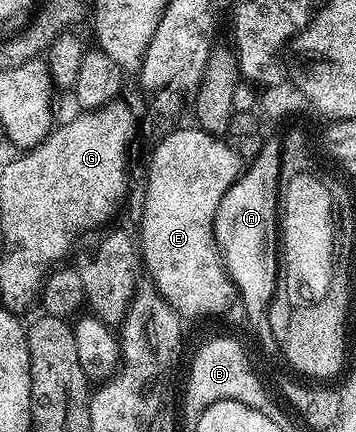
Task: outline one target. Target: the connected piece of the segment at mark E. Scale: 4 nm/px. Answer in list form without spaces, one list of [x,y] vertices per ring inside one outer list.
[[[196,125],[184,127],[181,131],[172,131],[156,148],[152,151],[152,160],[148,163],[148,179],[144,183],[144,212],[140,216],[138,223],[140,223],[140,251],[142,254],[143,264],[148,267],[152,273],[154,285],[156,289],[168,300],[168,304],[176,311],[176,314],[181,317],[187,315],[218,315],[223,316],[229,306],[238,299],[238,292],[236,284],[233,283],[232,278],[228,276],[228,270],[224,267],[224,261],[220,258],[220,246],[216,244],[216,234],[214,233],[214,221],[218,213],[218,205],[222,201],[224,194],[230,189],[232,182],[240,176],[242,170],[242,162],[236,156],[236,151],[232,147],[227,147],[224,144],[223,138],[208,135],[207,132],[201,131]]]

